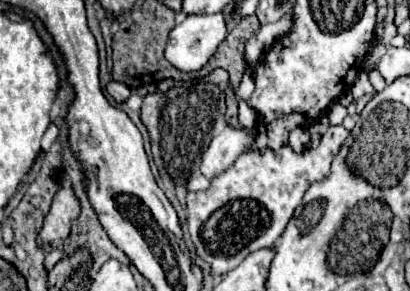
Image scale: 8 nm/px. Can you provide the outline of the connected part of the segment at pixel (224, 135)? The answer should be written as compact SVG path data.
M226 124L210 142L208 150L202 156L200 170L204 176L214 178L216 174L228 170L236 158L246 152L254 144L256 134L244 126L230 126Z

